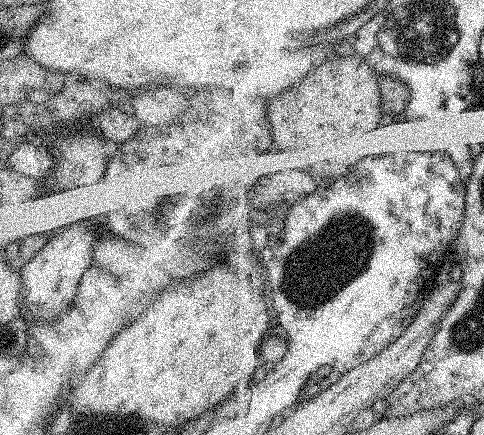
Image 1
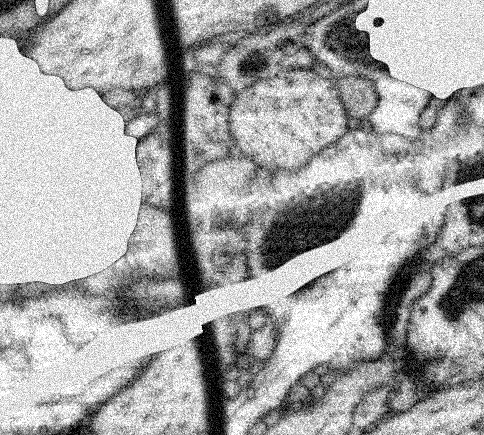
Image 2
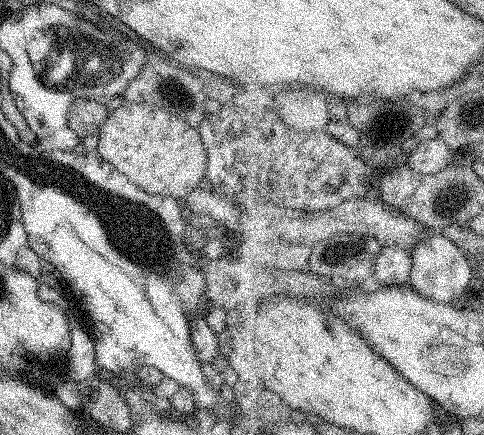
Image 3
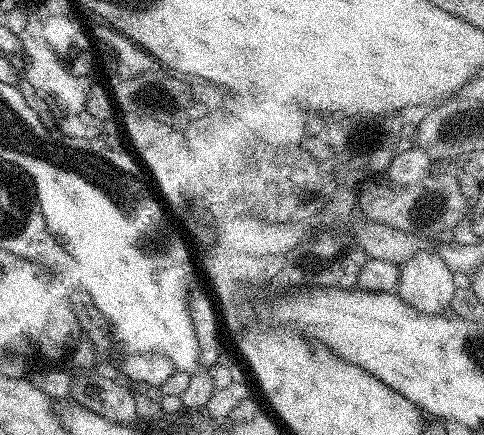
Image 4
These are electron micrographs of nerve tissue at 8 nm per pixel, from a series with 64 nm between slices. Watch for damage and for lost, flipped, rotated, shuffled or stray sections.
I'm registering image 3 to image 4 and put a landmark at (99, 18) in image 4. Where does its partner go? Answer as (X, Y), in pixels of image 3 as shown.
(109, 15)

